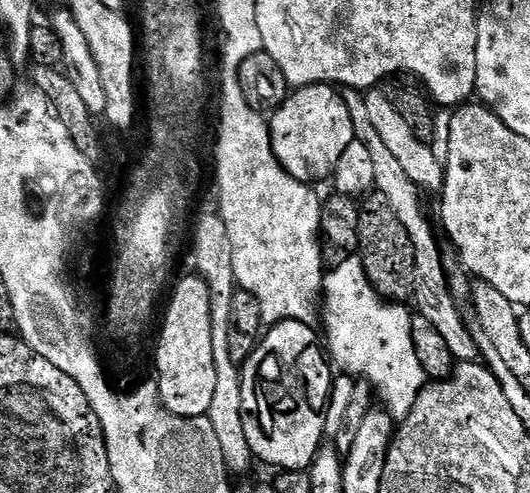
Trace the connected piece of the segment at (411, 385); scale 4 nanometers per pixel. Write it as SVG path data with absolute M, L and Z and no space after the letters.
M357 254L324 275L321 296L323 338L334 367L372 383L378 393L379 390L383 393L391 417L406 418L428 381L417 352L413 352L412 311L402 303L379 297L365 276L364 264Z

